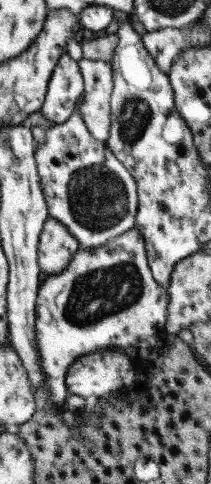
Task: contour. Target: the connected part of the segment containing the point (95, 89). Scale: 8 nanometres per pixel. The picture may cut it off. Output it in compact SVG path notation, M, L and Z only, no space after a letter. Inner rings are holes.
M78 58L83 78L83 93L78 114L88 133L97 141L105 141L109 134L109 98L112 81L109 63Z

